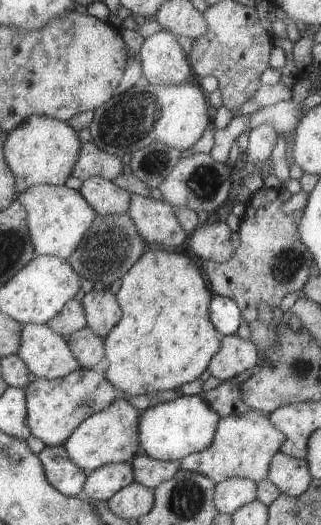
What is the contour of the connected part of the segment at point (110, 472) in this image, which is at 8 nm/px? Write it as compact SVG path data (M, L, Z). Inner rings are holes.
M129 461L111 463L87 472L83 493L91 502L107 502L117 490L134 481Z

